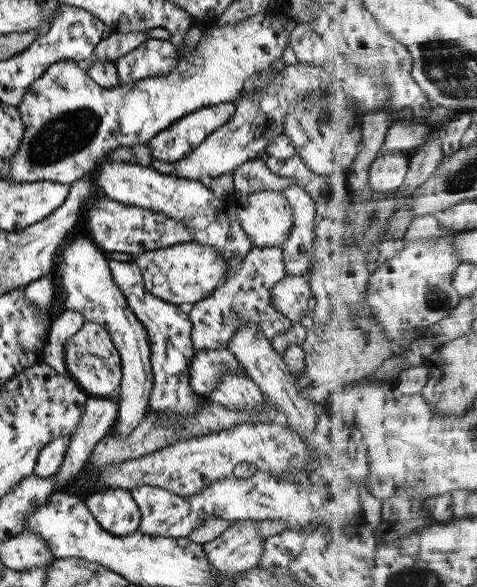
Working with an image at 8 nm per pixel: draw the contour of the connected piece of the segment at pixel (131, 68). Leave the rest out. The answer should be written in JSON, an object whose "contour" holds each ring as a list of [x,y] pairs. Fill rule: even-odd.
{"contour":[[[147,38],[115,61],[118,84],[167,74],[175,68],[176,59],[175,46],[170,41]]]}

